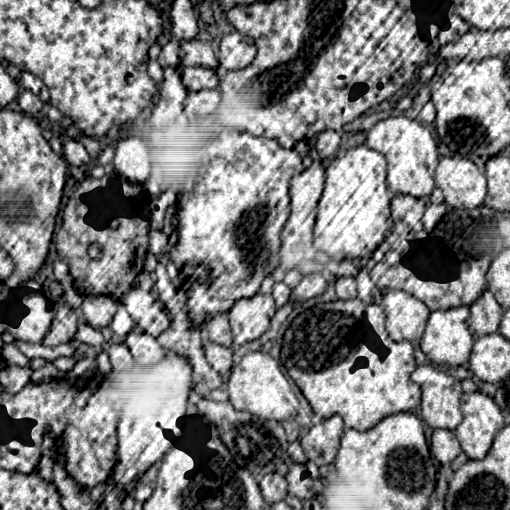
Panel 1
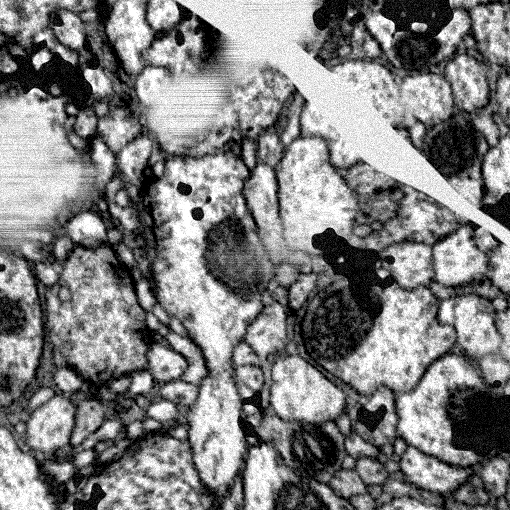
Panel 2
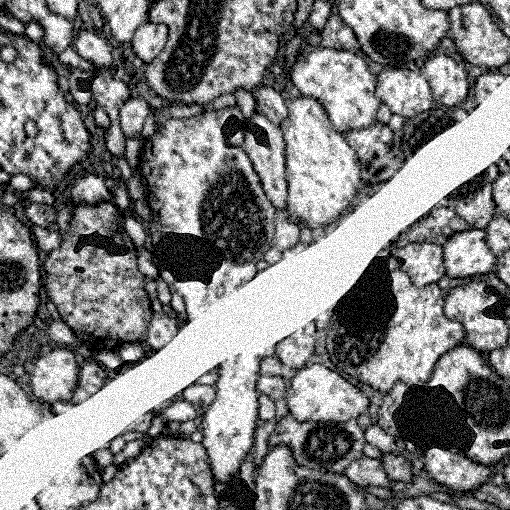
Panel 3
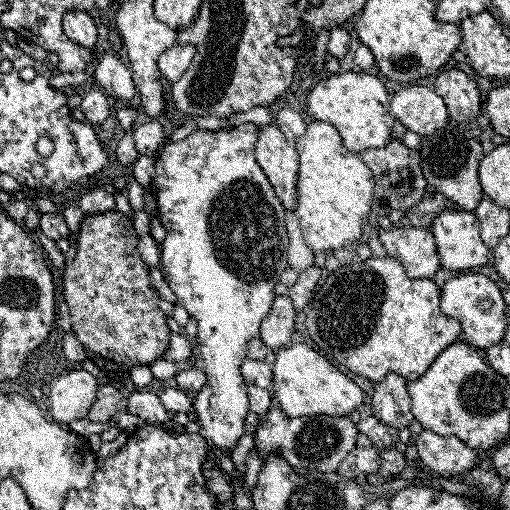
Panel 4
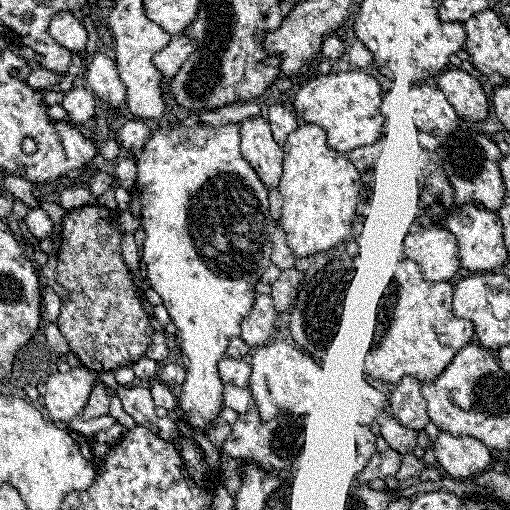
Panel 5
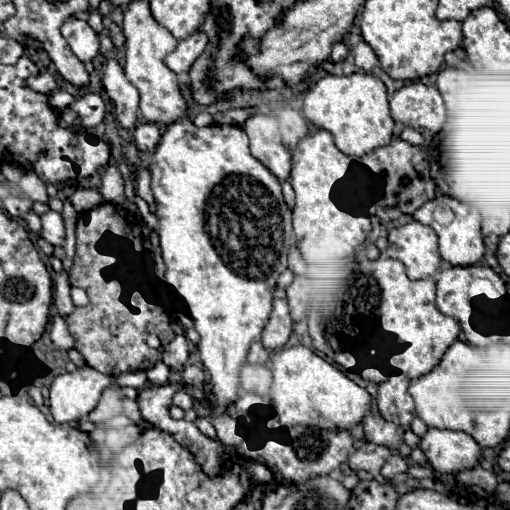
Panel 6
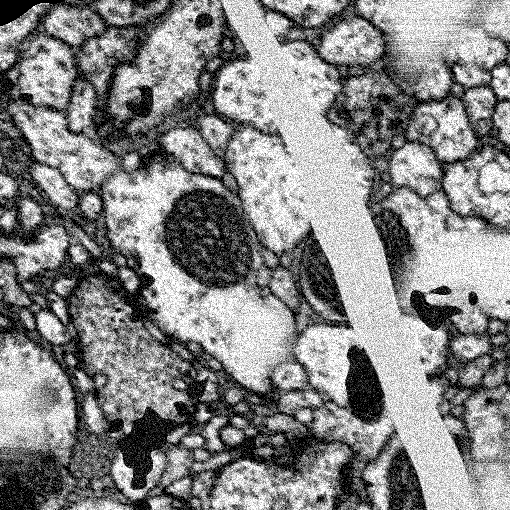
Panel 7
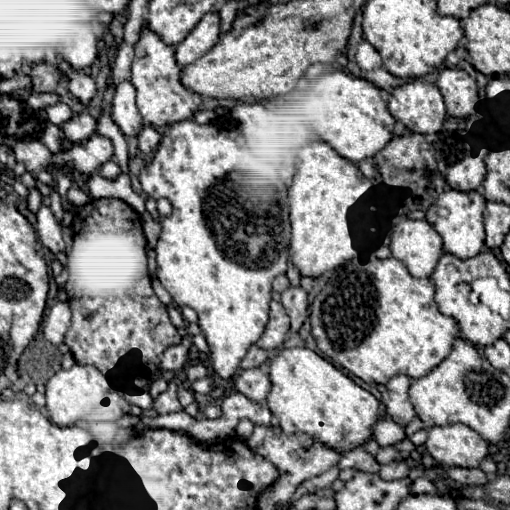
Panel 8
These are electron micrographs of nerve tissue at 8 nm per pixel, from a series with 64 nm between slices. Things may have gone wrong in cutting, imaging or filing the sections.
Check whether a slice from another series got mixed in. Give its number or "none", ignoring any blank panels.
none

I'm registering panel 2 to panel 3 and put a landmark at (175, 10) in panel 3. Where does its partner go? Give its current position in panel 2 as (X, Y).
(186, 50)

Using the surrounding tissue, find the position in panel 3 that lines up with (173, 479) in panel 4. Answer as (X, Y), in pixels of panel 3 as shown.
(180, 488)

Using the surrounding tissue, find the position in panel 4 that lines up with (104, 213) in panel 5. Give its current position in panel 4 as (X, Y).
(121, 216)

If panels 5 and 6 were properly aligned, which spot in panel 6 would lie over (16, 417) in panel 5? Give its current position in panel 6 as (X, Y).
(19, 418)

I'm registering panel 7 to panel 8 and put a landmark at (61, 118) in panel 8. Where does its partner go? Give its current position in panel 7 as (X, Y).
(8, 225)

